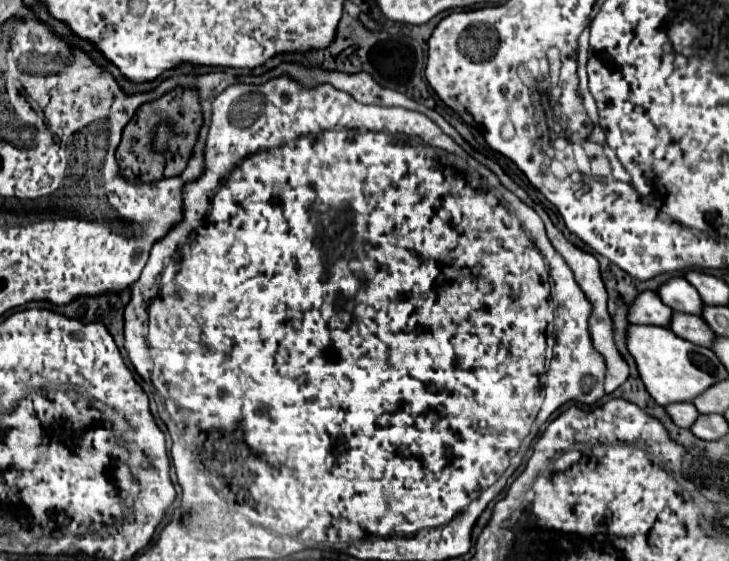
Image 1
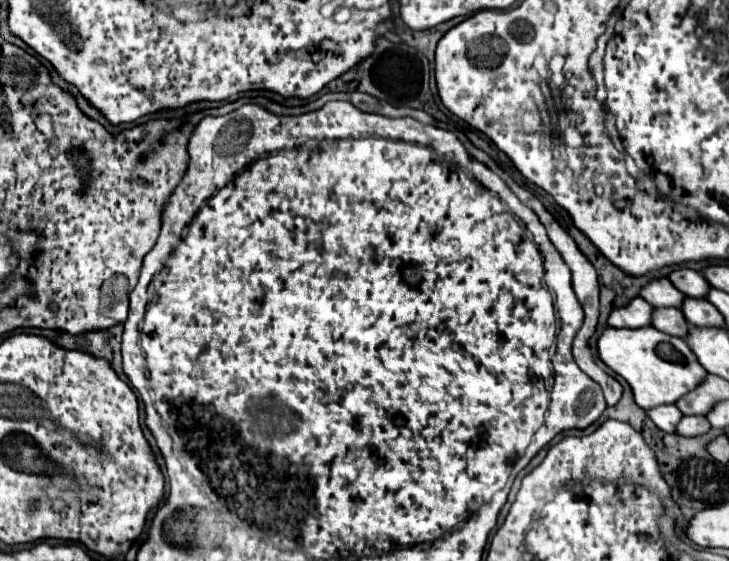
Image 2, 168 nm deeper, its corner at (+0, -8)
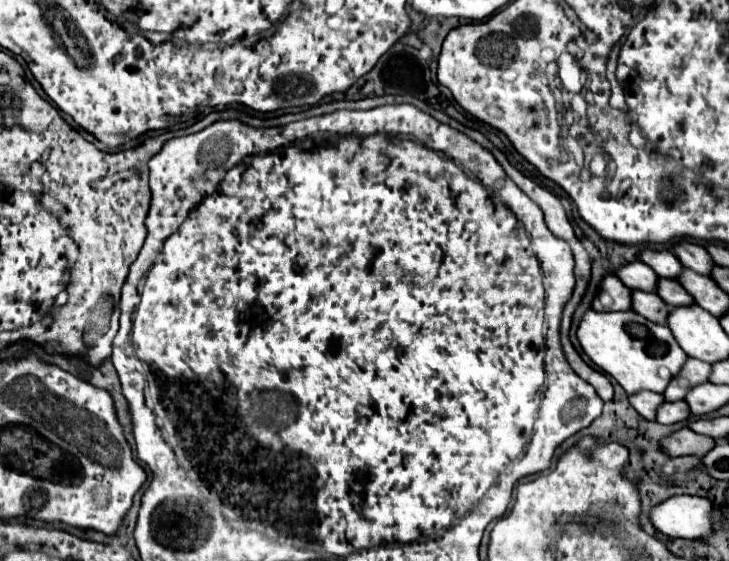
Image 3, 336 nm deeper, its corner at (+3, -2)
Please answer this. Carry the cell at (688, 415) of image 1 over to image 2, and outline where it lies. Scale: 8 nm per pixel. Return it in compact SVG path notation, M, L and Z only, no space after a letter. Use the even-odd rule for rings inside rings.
M658 405L658 407L652 407L652 409L646 411L646 415L664 433L674 433L676 423L682 419L682 413L680 413L680 409L676 405Z

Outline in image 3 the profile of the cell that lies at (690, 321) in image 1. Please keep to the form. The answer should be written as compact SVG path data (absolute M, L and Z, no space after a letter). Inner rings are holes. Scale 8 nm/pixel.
M633 291L633 311L655 323L667 323L669 317L669 305L657 293Z

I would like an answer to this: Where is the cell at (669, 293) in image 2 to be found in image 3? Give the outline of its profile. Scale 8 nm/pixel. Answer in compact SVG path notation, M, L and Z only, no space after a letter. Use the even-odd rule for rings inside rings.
M643 261L627 263L627 265L619 267L615 275L617 275L629 289L633 289L633 291L649 291L649 293L657 291L657 281L659 281L659 277L657 277L657 273L655 273L649 265L645 265Z

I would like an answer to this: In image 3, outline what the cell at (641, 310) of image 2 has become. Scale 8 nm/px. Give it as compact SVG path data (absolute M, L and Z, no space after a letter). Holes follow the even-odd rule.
M607 275L601 283L599 295L593 299L595 311L631 311L631 289L625 287L617 275Z

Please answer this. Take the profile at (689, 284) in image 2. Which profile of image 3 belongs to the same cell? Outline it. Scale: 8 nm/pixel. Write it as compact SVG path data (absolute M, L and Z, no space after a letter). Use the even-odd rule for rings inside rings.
M643 251L639 259L651 265L653 271L657 271L659 277L663 279L679 279L683 271L683 265L679 263L679 259L669 251Z

